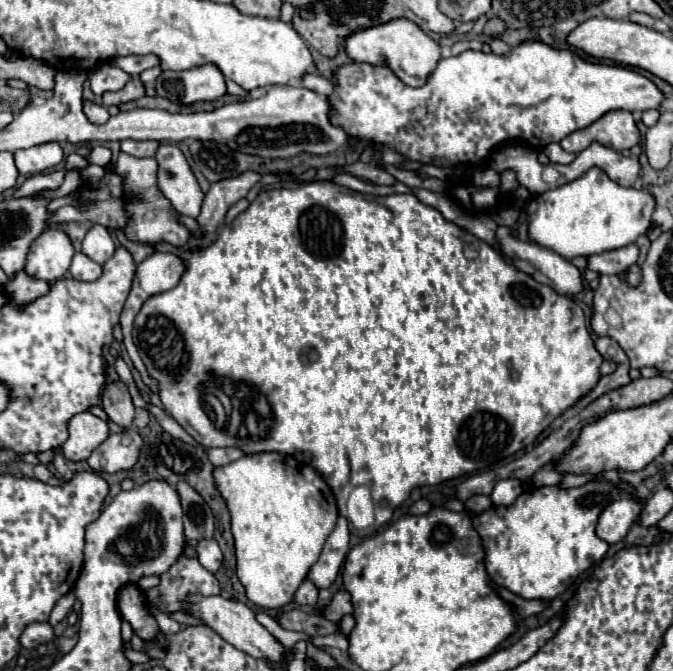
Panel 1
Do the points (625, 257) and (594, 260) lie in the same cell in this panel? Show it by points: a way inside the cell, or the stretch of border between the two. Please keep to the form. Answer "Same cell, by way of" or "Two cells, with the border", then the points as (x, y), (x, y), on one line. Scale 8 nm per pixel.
Same cell, by way of (620, 267)

